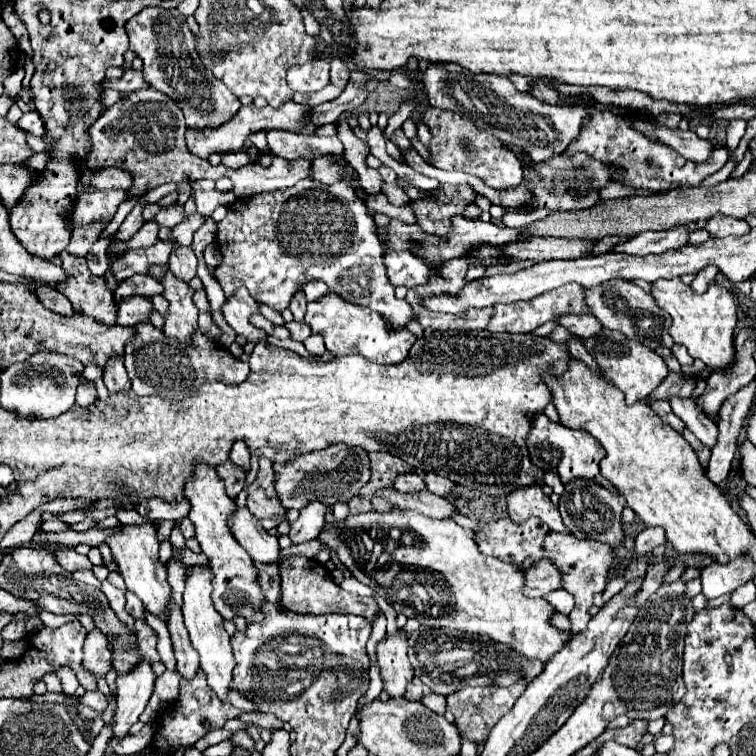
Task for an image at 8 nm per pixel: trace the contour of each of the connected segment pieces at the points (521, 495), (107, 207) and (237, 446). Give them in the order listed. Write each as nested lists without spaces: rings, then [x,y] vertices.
[[[541,484],[515,488],[507,494],[507,512],[513,522],[525,522],[525,518],[541,518],[553,532],[567,532],[557,506],[543,494]]]
[[[107,190],[107,192],[81,192],[77,196],[77,206],[69,220],[73,224],[89,224],[95,220],[111,220],[117,212],[117,206],[125,200],[125,190]]]
[[[235,442],[233,448],[231,448],[231,456],[229,456],[235,464],[243,466],[243,468],[249,468],[249,448],[245,442]]]

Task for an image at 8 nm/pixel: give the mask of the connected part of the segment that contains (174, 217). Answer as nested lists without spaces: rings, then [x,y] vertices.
[[[173,204],[171,208],[161,208],[153,220],[155,220],[157,224],[161,224],[161,226],[173,228],[173,226],[175,226],[177,222],[181,222],[183,218],[185,218],[185,214],[183,214],[183,206]]]

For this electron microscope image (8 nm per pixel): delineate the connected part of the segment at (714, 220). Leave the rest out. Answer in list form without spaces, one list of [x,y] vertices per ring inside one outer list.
[[[715,214],[705,222],[705,230],[715,236],[715,238],[725,238],[727,234],[735,234],[741,236],[745,232],[749,232],[749,224],[745,220],[737,220],[733,216],[723,216],[723,214]]]

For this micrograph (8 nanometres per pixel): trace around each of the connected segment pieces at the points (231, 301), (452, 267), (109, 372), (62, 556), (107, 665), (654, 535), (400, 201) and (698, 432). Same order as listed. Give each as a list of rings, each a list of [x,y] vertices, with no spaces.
[[[239,288],[233,296],[229,296],[225,300],[221,312],[223,312],[227,324],[239,336],[245,336],[249,342],[261,342],[267,338],[265,332],[261,332],[259,328],[249,324],[249,316],[259,312],[259,306],[257,306],[257,300],[245,288]]]
[[[463,258],[449,260],[449,288],[445,288],[443,292],[455,294],[457,290],[461,290],[461,286],[467,284],[467,280],[465,280],[467,270],[469,270],[469,264]]]
[[[111,358],[105,366],[103,366],[103,382],[107,386],[109,392],[117,392],[117,390],[131,390],[131,382],[125,374],[125,366],[121,358]]]
[[[57,548],[55,554],[57,554],[57,560],[61,562],[61,566],[63,566],[67,572],[77,572],[77,570],[91,568],[89,558],[77,554],[77,552],[71,550],[71,548]]]
[[[95,628],[85,638],[85,668],[89,668],[89,672],[93,672],[99,678],[111,670],[111,664],[113,654],[107,646],[107,636]]]
[[[645,528],[643,532],[639,532],[637,540],[635,540],[635,552],[633,552],[633,558],[643,558],[645,554],[649,554],[655,546],[661,546],[665,544],[667,538],[665,538],[665,530],[661,528]]]
[[[383,184],[381,192],[389,198],[389,202],[391,202],[393,206],[405,206],[405,204],[411,202],[409,196],[405,194],[405,190],[401,190],[397,184]]]
[[[669,398],[669,404],[673,412],[685,422],[685,426],[709,448],[713,448],[713,442],[717,442],[717,424],[707,418],[707,414],[699,408],[699,404],[693,398]]]

